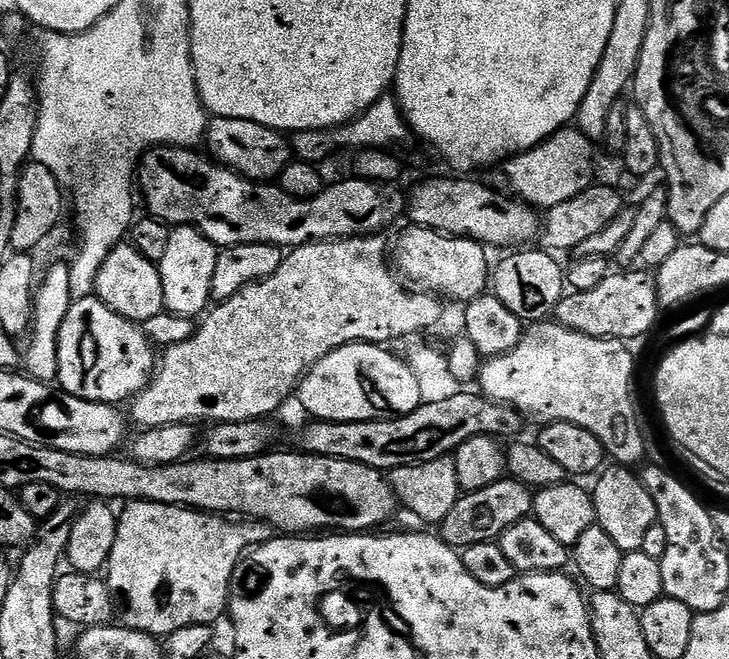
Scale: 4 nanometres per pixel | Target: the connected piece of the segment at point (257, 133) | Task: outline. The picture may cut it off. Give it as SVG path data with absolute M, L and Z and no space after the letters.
M242 118L209 119L206 133L207 151L211 153L217 164L232 169L239 176L257 182L272 182L293 159L292 145L289 137L274 128L267 128L258 122L246 122Z

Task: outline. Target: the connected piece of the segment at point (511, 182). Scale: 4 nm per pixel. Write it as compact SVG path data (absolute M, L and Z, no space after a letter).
M578 127L561 128L538 146L503 161L498 168L499 187L536 210L547 210L562 202L570 202L570 198L578 198L578 194L597 183L596 148L594 141Z

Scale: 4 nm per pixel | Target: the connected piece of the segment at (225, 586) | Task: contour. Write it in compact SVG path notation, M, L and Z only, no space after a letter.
M134 500L123 505L124 513L119 513L116 522L116 537L114 538L114 550L110 554L106 565L106 579L108 589L111 590L114 597L114 608L118 613L118 620L123 627L142 630L146 634L157 638L163 638L174 634L174 630L182 630L182 626L194 626L195 624L215 625L216 619L225 615L228 601L230 599L230 578L234 574L234 566L249 550L258 544L263 544L269 539L270 528L264 522L240 522L244 524L235 524L235 519L225 518L220 514L211 512L202 512L194 508L185 508L178 504L159 504L153 500Z

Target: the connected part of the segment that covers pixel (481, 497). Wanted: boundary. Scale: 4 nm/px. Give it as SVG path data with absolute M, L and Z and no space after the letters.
M511 478L494 482L494 486L486 486L486 490L463 493L460 500L454 502L454 510L438 525L438 535L457 550L478 546L478 542L499 541L500 535L514 526L514 522L522 522L533 515L533 499L533 489Z

